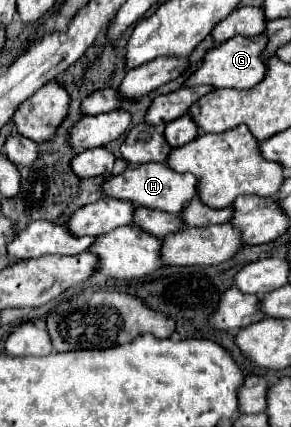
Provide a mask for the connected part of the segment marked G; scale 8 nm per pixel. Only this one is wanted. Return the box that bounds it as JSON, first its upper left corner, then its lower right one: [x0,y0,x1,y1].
[185,35,267,89]

